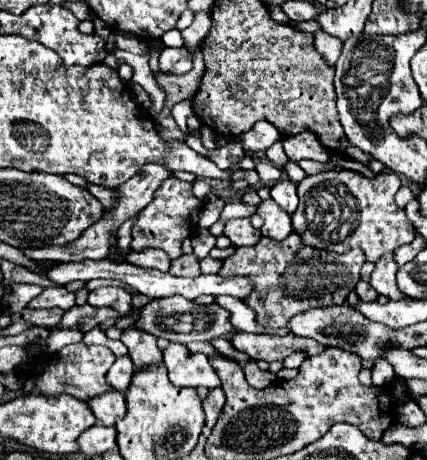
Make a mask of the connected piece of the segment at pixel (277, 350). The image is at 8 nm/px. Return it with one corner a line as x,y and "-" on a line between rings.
237,332
231,336
231,346
243,354
247,354
251,360
265,360
265,362
275,362
275,360
285,360
289,354
295,350
309,350
309,356
315,356
323,352
326,346
307,340
295,334
289,336
267,336
267,334
247,334
247,332

